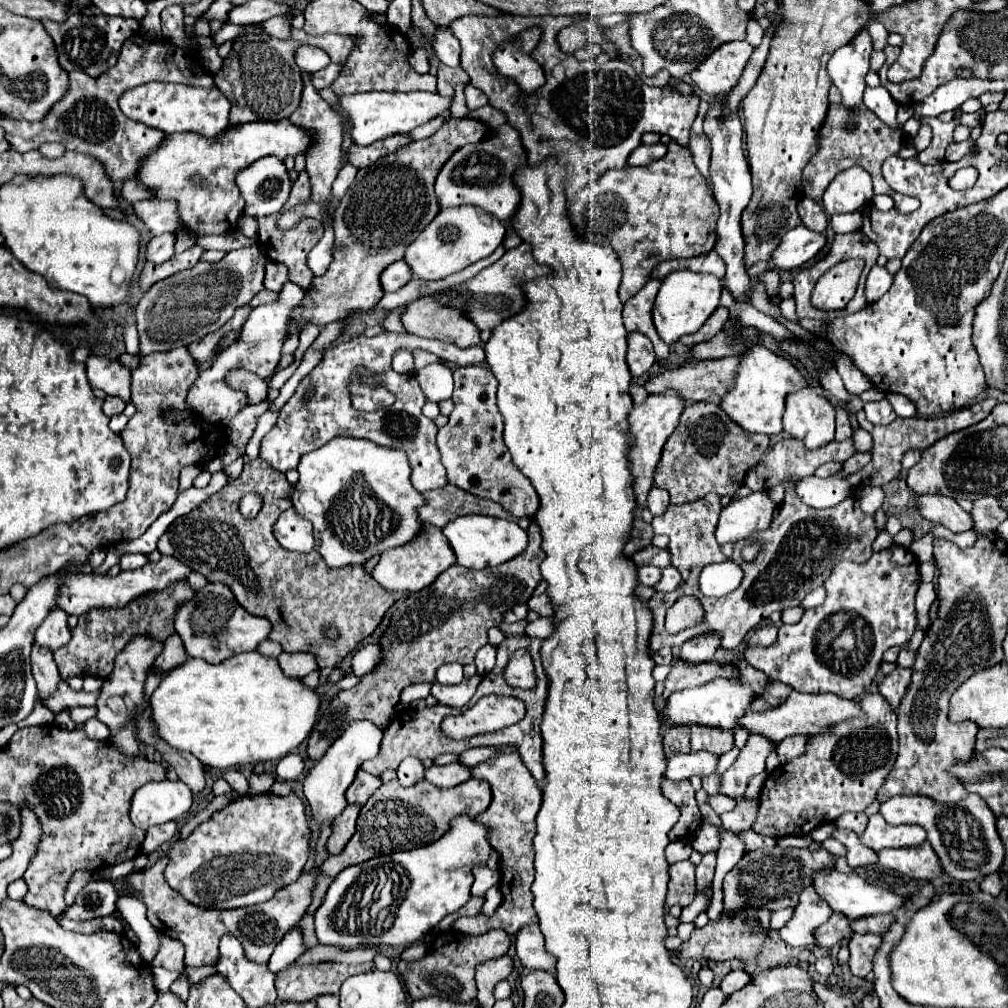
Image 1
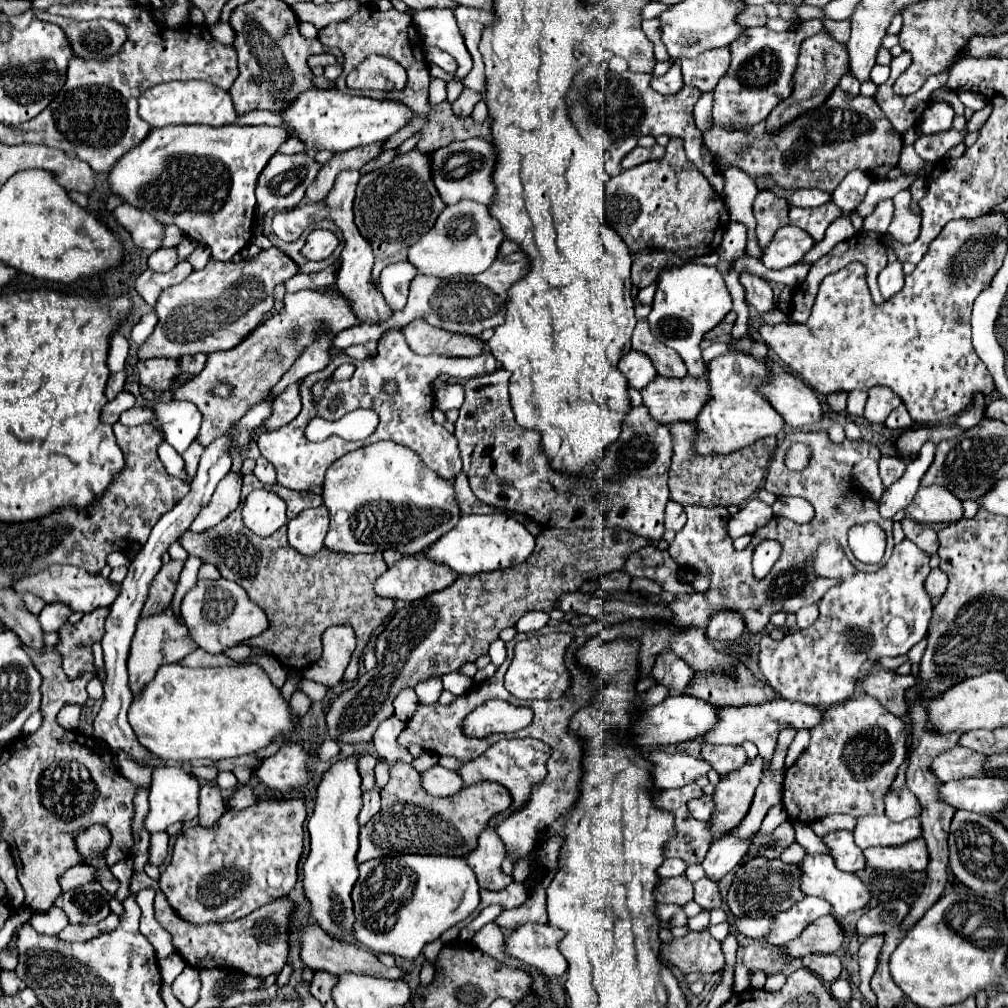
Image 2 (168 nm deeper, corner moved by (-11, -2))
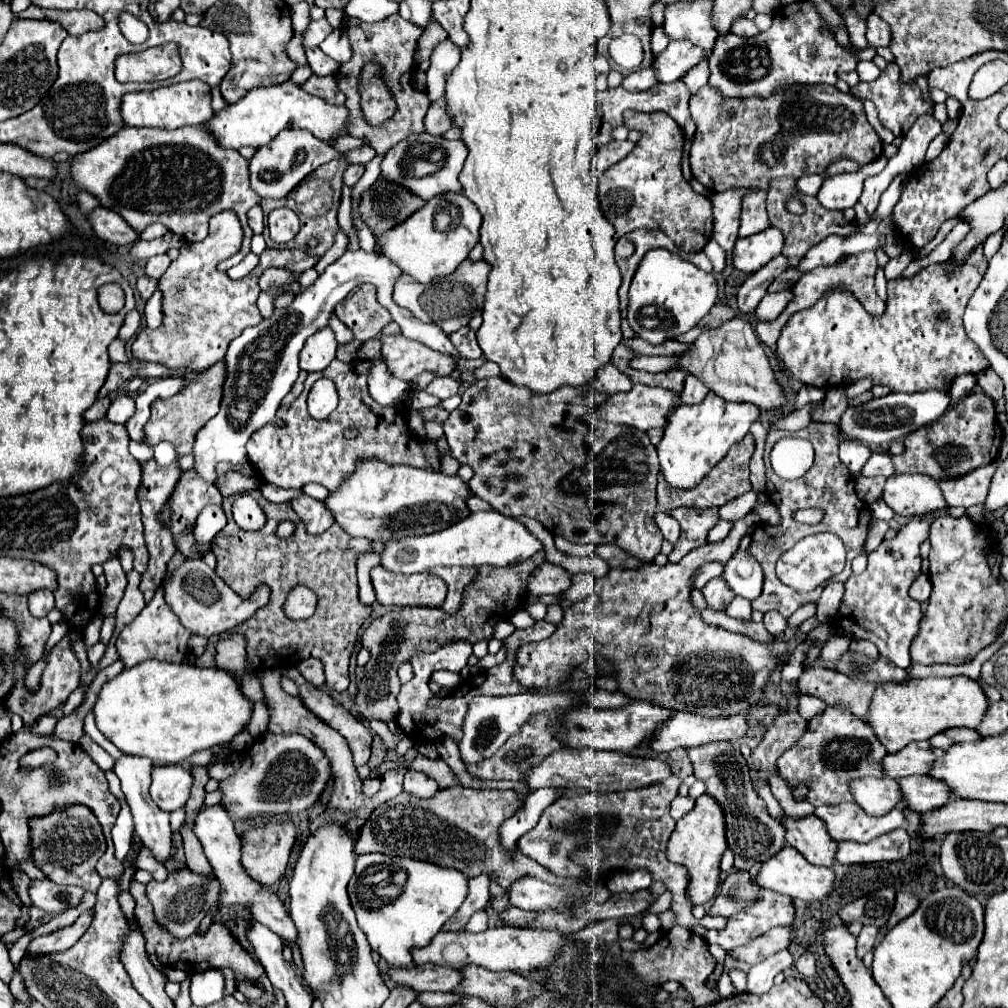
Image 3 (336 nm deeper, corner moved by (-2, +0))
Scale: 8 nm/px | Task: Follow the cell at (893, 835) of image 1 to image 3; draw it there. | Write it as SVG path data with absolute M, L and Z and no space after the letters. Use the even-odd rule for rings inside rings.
M841 803L841 805L821 805L813 811L825 823L827 833L833 839L847 839L847 841L871 841L887 831L893 831L905 823L903 809L891 809L887 815L871 817L863 813L857 803Z

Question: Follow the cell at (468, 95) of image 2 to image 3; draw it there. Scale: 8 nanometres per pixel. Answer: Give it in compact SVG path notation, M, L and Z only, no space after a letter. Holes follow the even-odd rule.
M439 99L429 107L429 111L425 115L425 129L427 129L427 133L441 137L449 127L451 127L451 117L447 115L447 111L443 107L443 99Z

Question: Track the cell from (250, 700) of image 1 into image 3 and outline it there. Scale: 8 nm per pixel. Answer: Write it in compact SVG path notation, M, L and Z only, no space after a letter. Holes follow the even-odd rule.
M143 661L137 667L121 671L117 677L109 679L93 705L97 729L123 753L135 757L147 757L153 763L183 763L195 751L211 749L217 743L231 741L249 723L253 713L253 703L239 691L237 681L223 669L201 669L183 663L163 663L163 661Z

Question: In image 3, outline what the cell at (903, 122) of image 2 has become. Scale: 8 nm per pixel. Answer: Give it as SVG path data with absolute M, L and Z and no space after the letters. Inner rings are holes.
M887 65L887 69L871 83L859 83L855 87L851 87L851 95L857 99L869 99L875 103L877 111L879 111L879 121L895 135L895 137L903 137L911 125L925 113L933 113L933 105L927 103L923 99L923 93L919 87L915 87L913 83L901 83L899 79L891 79L891 65Z

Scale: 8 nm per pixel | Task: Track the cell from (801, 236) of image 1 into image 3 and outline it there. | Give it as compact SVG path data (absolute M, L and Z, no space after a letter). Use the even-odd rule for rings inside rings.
M775 227L749 237L739 237L733 247L733 267L743 273L753 273L783 249L783 233Z

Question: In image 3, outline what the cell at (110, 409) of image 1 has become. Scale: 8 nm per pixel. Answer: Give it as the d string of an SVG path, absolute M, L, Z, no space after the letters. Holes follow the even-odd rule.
M97 399L97 401L93 403L93 407L87 409L87 411L83 413L83 419L85 419L85 421L97 421L97 419L103 419L105 413L107 413L109 403L111 403L109 399Z

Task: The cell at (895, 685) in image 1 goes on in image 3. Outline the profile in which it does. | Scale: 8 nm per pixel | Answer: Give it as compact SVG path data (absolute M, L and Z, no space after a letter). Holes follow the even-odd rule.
M813 667L803 671L797 687L803 695L819 697L827 705L847 709L857 717L867 713L871 695L877 689L873 683L853 681L847 675L839 675L837 671L823 667Z

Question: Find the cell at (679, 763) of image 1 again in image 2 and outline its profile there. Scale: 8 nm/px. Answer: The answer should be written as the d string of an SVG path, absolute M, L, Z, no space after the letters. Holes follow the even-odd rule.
M648 751L646 757L654 763L652 777L656 789L680 789L694 783L700 775L706 775L712 769L708 761L690 757L686 753Z

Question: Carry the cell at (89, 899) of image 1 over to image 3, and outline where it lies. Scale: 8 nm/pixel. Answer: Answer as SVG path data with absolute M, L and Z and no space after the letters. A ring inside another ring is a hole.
M31 879L31 887L29 887L29 897L33 907L39 907L51 915L63 913L69 907L77 907L83 893L85 891L81 887L73 887L73 885L65 887L49 879Z

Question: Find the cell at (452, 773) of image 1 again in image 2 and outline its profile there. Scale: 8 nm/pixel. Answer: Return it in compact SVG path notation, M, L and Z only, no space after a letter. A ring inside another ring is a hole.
M434 765L432 769L422 773L422 787L434 797L450 797L458 793L464 787L464 783L458 771Z

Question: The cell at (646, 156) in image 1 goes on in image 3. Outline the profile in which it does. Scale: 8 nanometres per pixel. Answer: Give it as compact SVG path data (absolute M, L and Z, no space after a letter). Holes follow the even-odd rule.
M609 141L607 145L603 145L603 147L599 147L595 151L595 155L593 155L593 169L595 171L605 171L607 167L611 167L619 159L623 159L631 151L633 145L635 143L631 143L631 141Z

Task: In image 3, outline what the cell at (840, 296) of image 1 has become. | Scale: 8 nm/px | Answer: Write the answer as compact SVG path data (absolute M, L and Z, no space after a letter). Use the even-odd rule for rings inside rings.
M983 247L979 251L971 253L971 259L951 279L943 275L943 263L931 265L923 271L919 271L911 279L893 279L889 281L889 303L881 317L873 317L865 313L859 301L851 293L843 291L831 291L825 295L815 307L795 313L787 327L781 331L781 337L777 341L777 353L781 357L781 363L803 383L813 387L839 387L847 383L855 383L863 377L873 377L877 385L887 385L891 391L901 393L915 393L915 391L927 391L927 389L939 389L947 391L957 375L971 373L977 375L979 371L987 369L989 363L983 357L983 353L975 347L975 343L965 335L963 329L963 313L967 307L967 301L979 287L983 275L987 271L987 261L983 257Z

